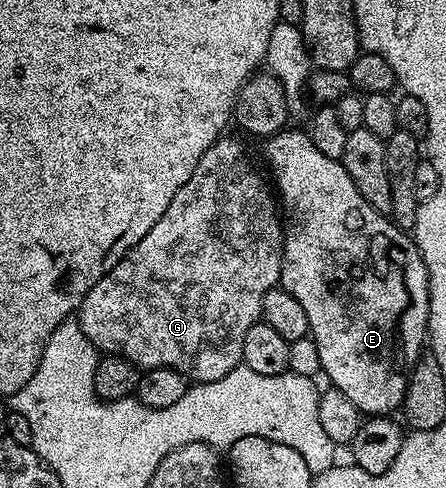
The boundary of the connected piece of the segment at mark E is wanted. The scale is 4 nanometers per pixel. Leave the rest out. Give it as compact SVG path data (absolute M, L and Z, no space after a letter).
M285 127L263 142L264 157L268 160L269 167L272 168L270 177L274 182L275 192L278 194L278 205L282 210L284 227L284 250L280 260L279 288L290 291L290 295L294 295L294 299L298 299L298 303L302 303L302 308L306 310L306 319L310 319L308 331L312 342L318 347L318 359L323 376L325 378L328 376L332 380L329 381L331 388L342 391L342 395L346 395L346 399L350 399L350 403L354 403L354 407L358 407L361 414L395 414L395 409L397 412L404 404L404 392L408 386L408 378L403 372L400 374L391 365L391 361L409 360L408 362L411 362L421 356L420 344L425 344L428 332L428 268L422 255L416 249L415 240L405 230L398 228L395 221L378 212L374 207L370 207L370 203L362 199L358 187L354 187L354 179L350 179L346 171L343 160L335 161L327 155L322 155L322 151L318 151L318 147L310 143L308 134L303 128L292 128Z

